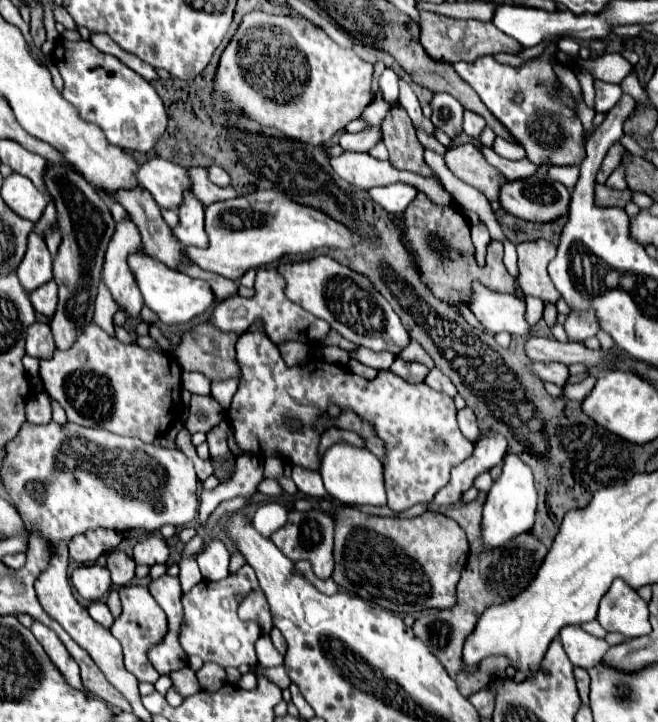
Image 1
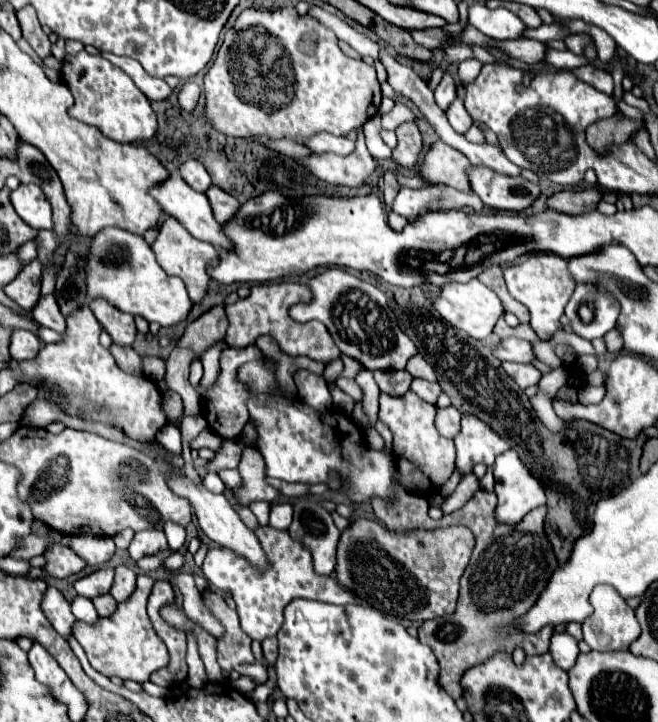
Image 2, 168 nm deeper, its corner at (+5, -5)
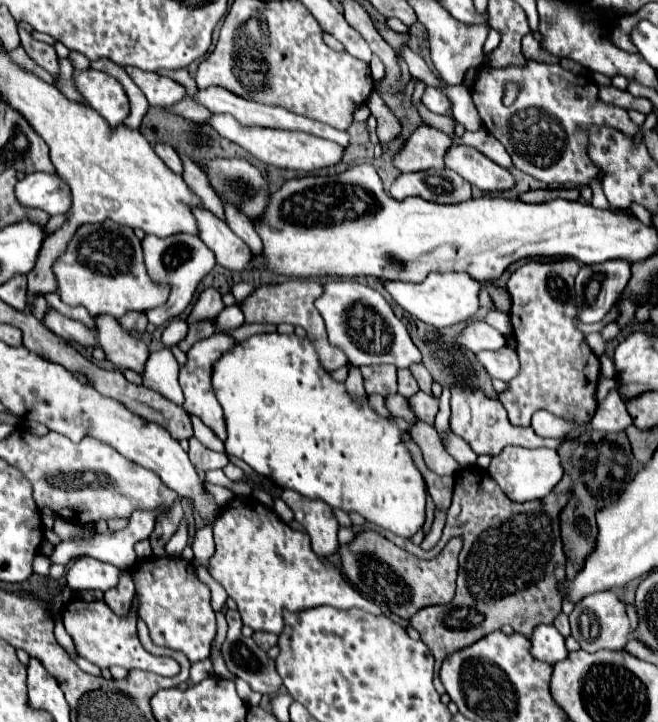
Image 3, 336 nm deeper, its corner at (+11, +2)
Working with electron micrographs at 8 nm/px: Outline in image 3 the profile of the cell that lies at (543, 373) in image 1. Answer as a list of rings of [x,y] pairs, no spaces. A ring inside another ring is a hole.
[[[503,347],[499,351],[481,351],[477,353],[477,359],[493,379],[511,381],[519,371],[517,353],[511,347]]]

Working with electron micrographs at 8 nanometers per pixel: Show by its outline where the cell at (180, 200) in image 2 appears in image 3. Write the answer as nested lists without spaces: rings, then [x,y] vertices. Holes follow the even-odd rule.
[[[193,207],[193,217],[197,219],[201,241],[215,253],[219,265],[231,271],[251,269],[249,247],[245,247],[245,243],[237,235],[233,235],[233,231],[229,231],[223,219],[213,215],[205,207]]]

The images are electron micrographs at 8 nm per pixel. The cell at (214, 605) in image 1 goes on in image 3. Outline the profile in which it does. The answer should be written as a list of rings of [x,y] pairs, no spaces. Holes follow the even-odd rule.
[[[227,611],[227,623],[229,631],[221,647],[227,669],[235,677],[247,681],[253,691],[273,697],[283,685],[273,661],[267,659],[267,653],[259,649],[253,639],[241,635],[241,617],[237,611]]]

